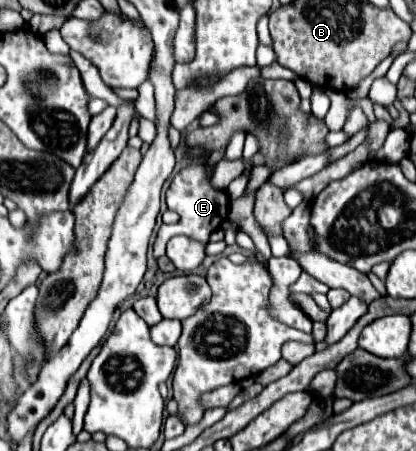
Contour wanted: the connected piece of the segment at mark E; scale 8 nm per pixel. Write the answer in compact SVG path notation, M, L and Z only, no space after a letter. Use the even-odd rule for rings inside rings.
M193 162L189 166L185 166L171 182L169 190L167 190L167 208L175 210L181 220L177 224L163 224L157 232L155 238L155 246L153 246L153 254L155 258L165 254L165 244L169 242L169 238L173 236L189 236L193 240L199 240L201 244L209 242L209 236L213 230L217 230L229 216L229 196L225 190L217 190L211 184L211 172L207 170L205 164L201 162Z

